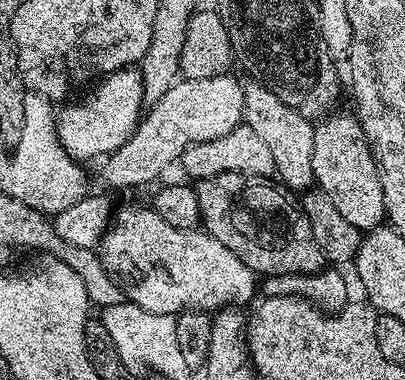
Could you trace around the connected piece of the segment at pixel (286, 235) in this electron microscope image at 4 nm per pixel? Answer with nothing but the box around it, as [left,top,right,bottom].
[195,172,326,276]

